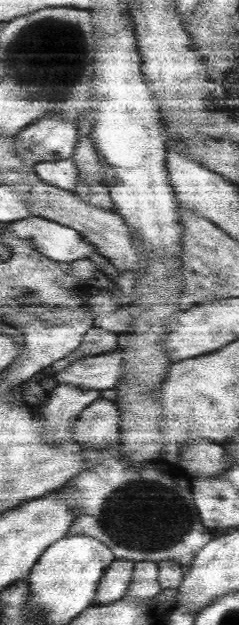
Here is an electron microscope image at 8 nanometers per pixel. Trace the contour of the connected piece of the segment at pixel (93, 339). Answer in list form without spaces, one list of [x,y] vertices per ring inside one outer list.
[[[92,327],[90,329],[92,331],[86,332],[82,343],[74,351],[71,351],[64,361],[56,360],[51,363],[54,371],[62,371],[66,365],[70,365],[79,359],[117,350],[118,334],[105,331],[102,328]]]

